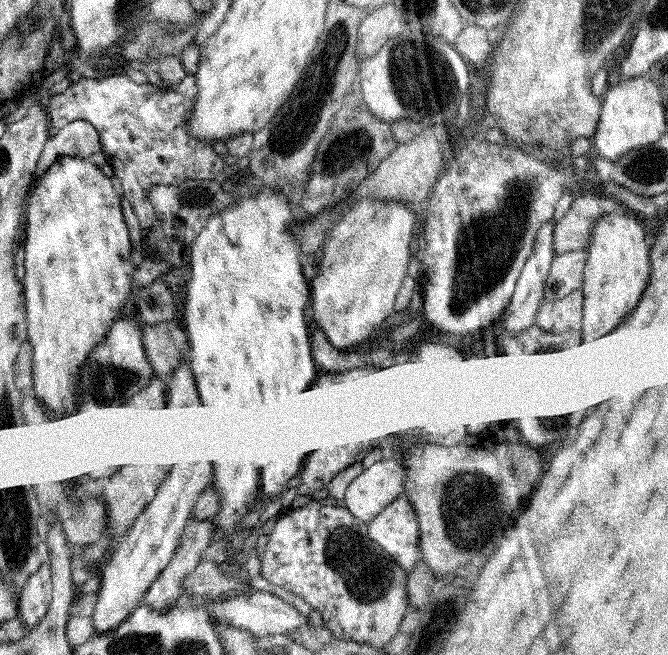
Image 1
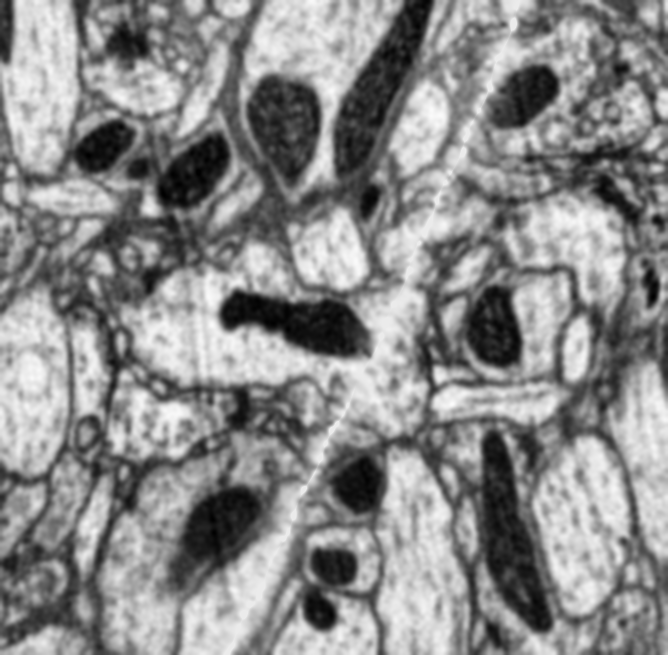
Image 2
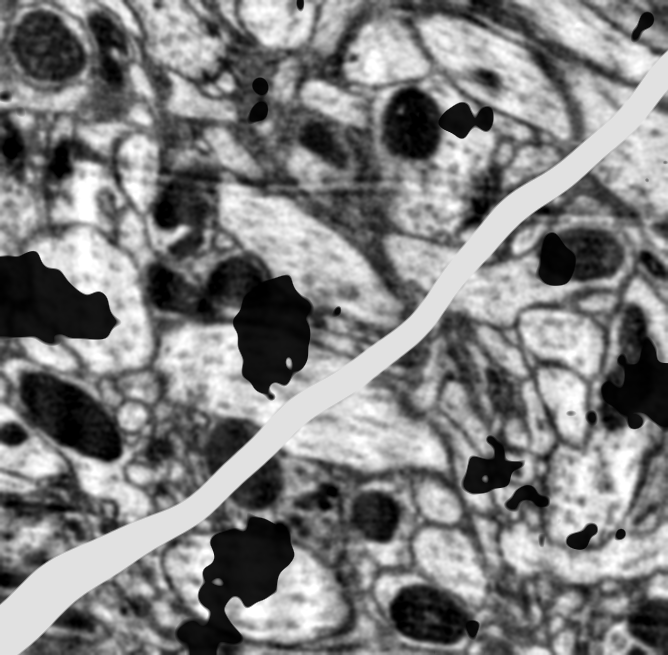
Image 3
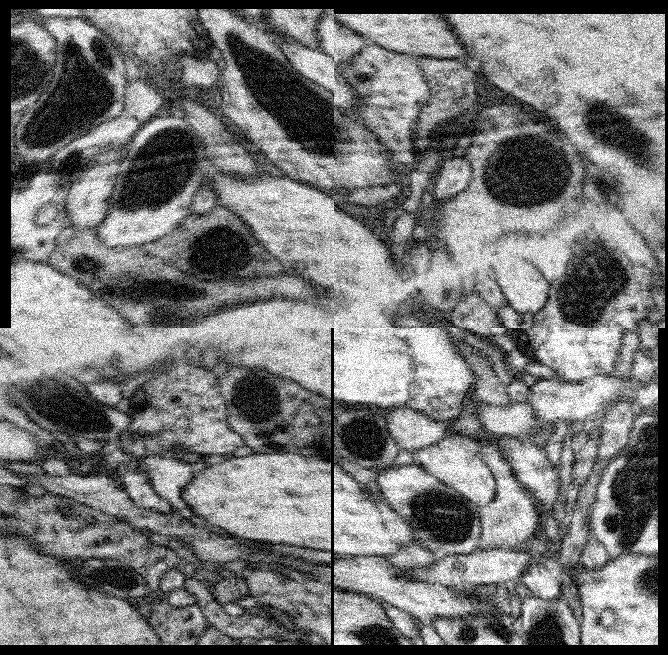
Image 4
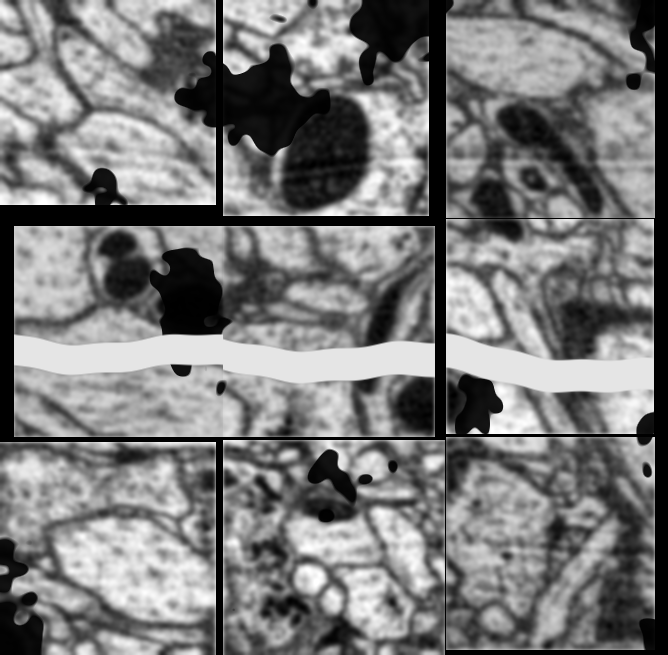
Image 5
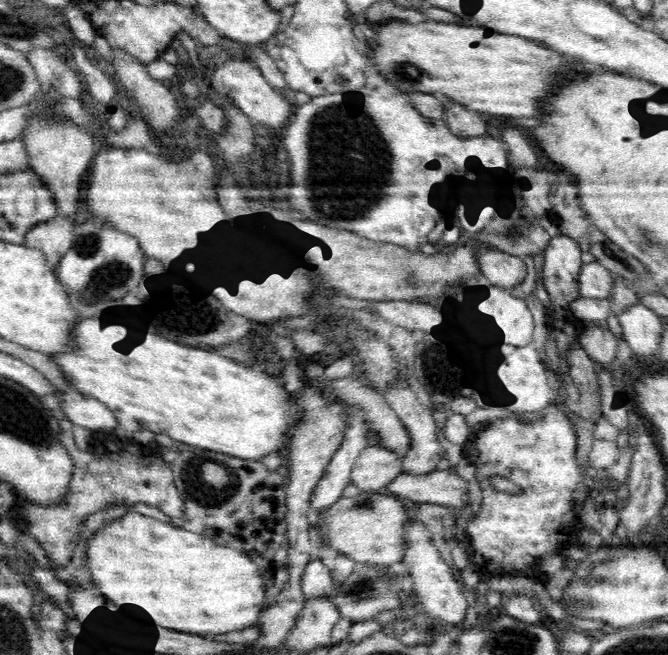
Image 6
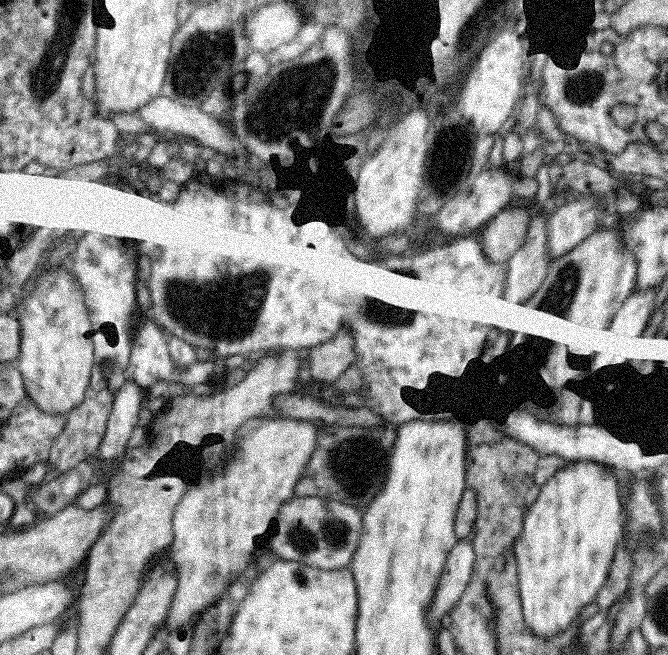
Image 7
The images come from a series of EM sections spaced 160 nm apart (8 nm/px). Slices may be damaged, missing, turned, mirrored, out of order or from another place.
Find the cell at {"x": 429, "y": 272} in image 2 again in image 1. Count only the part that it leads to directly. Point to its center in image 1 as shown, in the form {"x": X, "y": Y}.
{"x": 160, "y": 342}

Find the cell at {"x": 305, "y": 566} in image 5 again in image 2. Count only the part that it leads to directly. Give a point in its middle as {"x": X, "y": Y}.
{"x": 577, "y": 350}

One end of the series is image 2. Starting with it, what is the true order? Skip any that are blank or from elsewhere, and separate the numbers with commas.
2, 7, 5, 6, 3, 4, 1

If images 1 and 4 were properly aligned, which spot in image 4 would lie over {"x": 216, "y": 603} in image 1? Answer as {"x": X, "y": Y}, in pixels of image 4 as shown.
{"x": 623, "y": 409}

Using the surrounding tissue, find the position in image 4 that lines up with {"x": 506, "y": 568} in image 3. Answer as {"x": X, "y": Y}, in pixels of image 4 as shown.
{"x": 503, "y": 449}

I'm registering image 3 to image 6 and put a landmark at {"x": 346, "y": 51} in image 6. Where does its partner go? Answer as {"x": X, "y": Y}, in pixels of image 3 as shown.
{"x": 423, "y": 45}

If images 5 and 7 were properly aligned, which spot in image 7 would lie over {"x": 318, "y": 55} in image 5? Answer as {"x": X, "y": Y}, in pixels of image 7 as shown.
{"x": 106, "y": 311}

